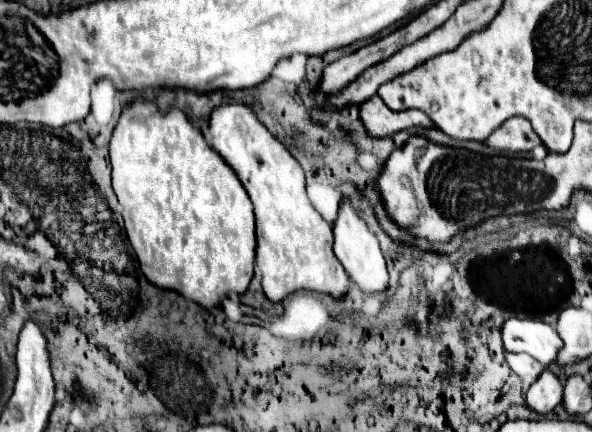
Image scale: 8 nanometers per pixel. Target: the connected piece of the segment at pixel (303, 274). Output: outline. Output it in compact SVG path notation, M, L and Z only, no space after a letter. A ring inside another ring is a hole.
M222 105L214 109L210 117L210 135L212 135L212 147L214 151L226 161L226 165L236 173L242 187L246 189L256 215L256 237L258 237L258 249L256 249L255 276L260 280L264 295L272 303L284 301L294 291L316 291L332 295L336 301L344 299L350 289L350 279L344 273L344 267L336 261L336 255L332 253L332 227L322 219L322 215L312 207L306 185L304 185L304 171L294 161L294 157L284 151L284 145L280 141L272 141L272 135L264 131L264 127L256 121L256 115L246 105Z

